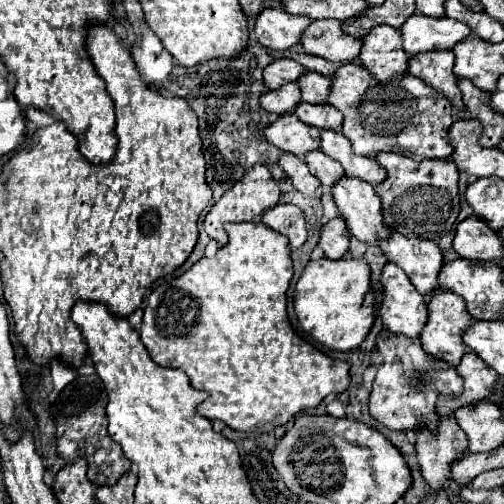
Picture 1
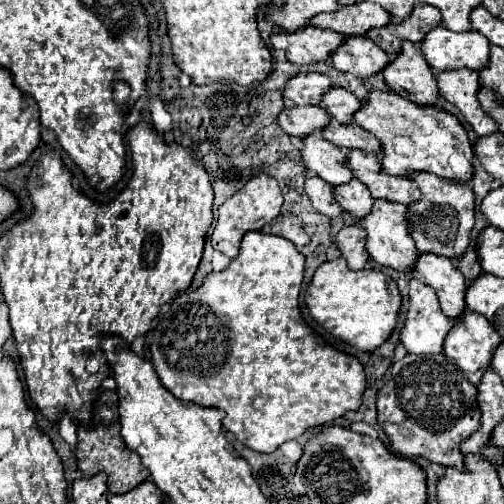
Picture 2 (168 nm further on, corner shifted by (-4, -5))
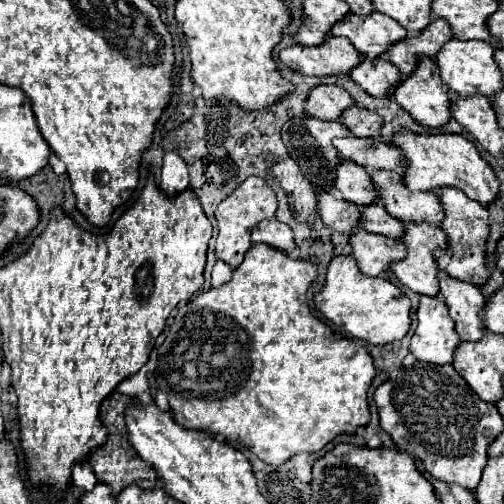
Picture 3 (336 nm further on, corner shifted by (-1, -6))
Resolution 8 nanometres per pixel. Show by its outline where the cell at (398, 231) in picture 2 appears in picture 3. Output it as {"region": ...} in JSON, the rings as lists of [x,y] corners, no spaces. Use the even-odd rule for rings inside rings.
{"region":[[[402,220],[402,224],[404,224],[404,234],[402,234],[400,242],[406,246],[406,258],[392,262],[390,270],[400,280],[400,284],[410,288],[412,292],[426,294],[426,296],[436,296],[440,288],[438,288],[438,280],[436,280],[438,266],[434,262],[432,252],[446,244],[446,234],[432,224],[414,224],[412,220]]]}

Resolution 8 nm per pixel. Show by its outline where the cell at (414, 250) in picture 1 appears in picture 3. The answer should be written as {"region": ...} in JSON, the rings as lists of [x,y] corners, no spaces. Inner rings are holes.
{"region":[[[438,270],[438,284],[440,284],[440,296],[446,302],[450,318],[456,324],[458,336],[462,340],[482,338],[484,326],[478,318],[478,312],[482,310],[482,304],[486,304],[486,298],[480,294],[480,290],[470,282],[452,278],[444,270]]]}

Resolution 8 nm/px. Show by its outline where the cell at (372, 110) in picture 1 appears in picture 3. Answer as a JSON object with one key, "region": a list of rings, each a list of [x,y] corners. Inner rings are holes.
{"region":[[[406,128],[394,134],[392,146],[400,148],[406,158],[406,168],[402,182],[410,190],[424,190],[434,192],[442,186],[454,186],[460,188],[466,196],[472,200],[478,200],[480,204],[488,204],[498,194],[498,180],[492,168],[480,158],[478,150],[470,140],[466,140],[460,134],[416,134]]]}

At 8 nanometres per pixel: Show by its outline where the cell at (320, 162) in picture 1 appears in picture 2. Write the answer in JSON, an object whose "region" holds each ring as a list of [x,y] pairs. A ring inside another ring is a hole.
{"region":[[[351,179],[349,183],[335,187],[335,197],[337,197],[337,203],[347,213],[357,217],[357,221],[361,221],[365,215],[369,215],[369,209],[375,203],[371,191],[359,179]]]}

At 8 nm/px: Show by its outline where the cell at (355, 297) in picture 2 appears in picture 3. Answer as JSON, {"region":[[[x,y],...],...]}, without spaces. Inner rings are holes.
{"region":[[[352,256],[332,258],[322,290],[314,292],[314,306],[326,320],[340,326],[350,338],[358,338],[374,346],[400,340],[410,328],[408,296],[404,296],[398,286],[384,278],[364,276]]]}

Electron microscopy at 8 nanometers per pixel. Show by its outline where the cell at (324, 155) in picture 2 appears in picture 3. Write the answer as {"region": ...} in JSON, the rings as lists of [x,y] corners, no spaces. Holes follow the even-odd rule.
{"region":[[[340,160],[334,168],[334,186],[342,192],[340,196],[358,206],[374,202],[378,196],[368,172],[352,160]]]}

